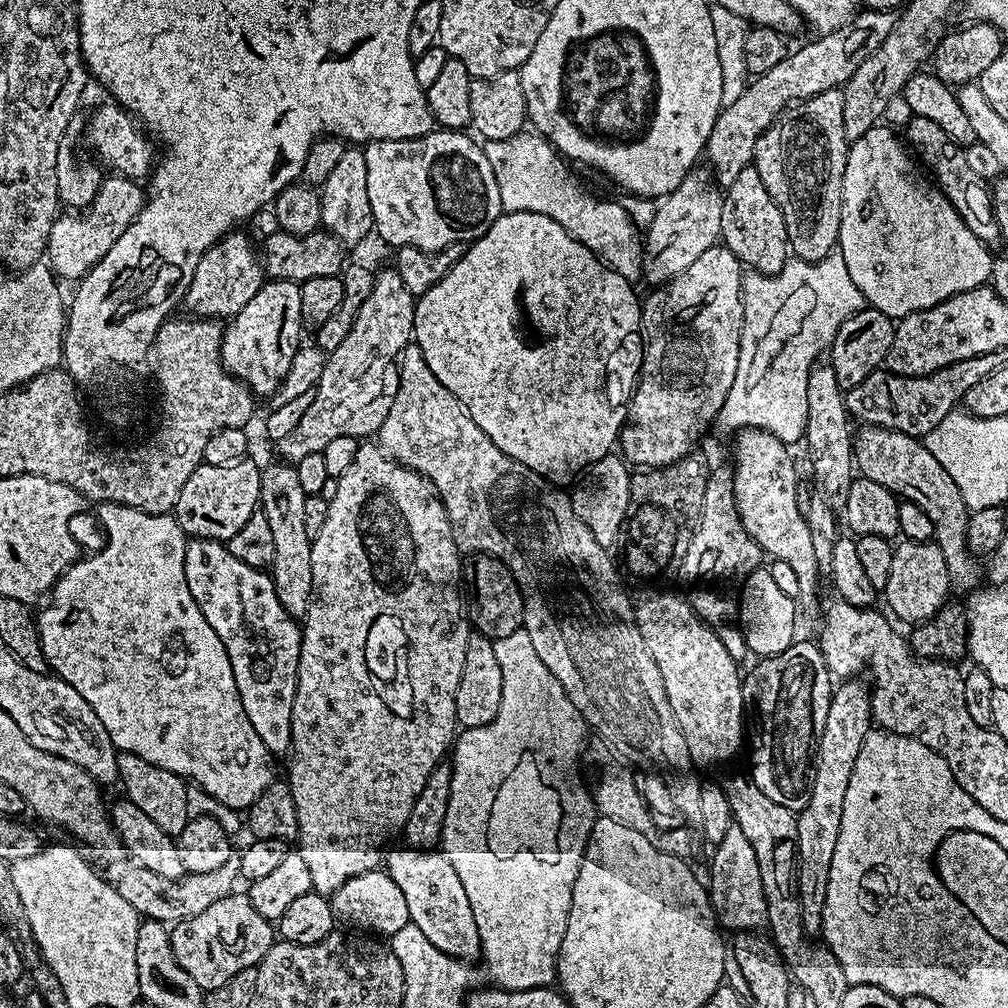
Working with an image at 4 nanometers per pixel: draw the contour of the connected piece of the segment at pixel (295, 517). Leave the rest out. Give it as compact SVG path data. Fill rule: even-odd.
M279 462L265 467L260 474L259 507L270 522L270 534L274 537L274 562L270 575L274 590L278 590L278 602L291 616L303 618L308 615L312 601L314 574L310 567L312 536L306 534L306 498L298 470L291 463Z

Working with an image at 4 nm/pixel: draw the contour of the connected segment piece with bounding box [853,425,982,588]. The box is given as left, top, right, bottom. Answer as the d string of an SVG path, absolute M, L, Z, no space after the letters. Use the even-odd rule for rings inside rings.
M863 425L854 440L853 455L863 479L885 486L901 501L917 504L922 514L934 522L934 542L942 550L942 558L946 558L948 578L955 587L957 584L960 588L972 588L979 582L980 576L982 580L981 565L980 568L976 565L979 564L977 557L968 551L966 528L970 510L962 498L962 490L958 490L946 468L919 437L889 428Z

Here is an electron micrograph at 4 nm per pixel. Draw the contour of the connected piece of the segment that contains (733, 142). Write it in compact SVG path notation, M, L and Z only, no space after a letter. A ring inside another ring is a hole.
M857 11L838 30L817 35L817 40L812 40L801 48L793 47L788 56L778 62L778 66L755 77L733 103L721 107L706 145L707 167L715 183L721 189L728 188L730 182L738 178L739 172L755 161L758 138L762 138L765 130L780 117L785 108L826 90L843 89L848 80L854 78L854 70L858 70L858 66L862 66L862 62L866 62L866 58L870 58L870 54L874 54L874 50L878 50L882 42L886 42L897 19L895 11Z

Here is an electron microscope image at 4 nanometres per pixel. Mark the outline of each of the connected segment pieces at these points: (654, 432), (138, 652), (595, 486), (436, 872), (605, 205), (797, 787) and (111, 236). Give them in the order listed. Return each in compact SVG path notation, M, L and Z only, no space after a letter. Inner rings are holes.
M717 246L711 248L710 250L702 250L702 254L698 254L697 256L693 256L692 261L690 262L690 266L686 266L686 270L682 270L682 274L678 274L677 276L672 277L671 280L666 284L659 285L655 290L652 290L652 293L649 294L648 300L643 301L642 304L642 349L644 348L644 356L642 352L642 359L638 364L638 379L634 385L634 391L632 393L632 398L628 406L628 418L624 422L623 428L620 430L620 438L618 441L619 451L622 453L623 459L627 461L629 465L639 466L641 469L647 470L649 468L665 468L668 464L673 464L675 460L680 460L683 456L689 455L693 451L692 448L696 443L700 440L700 435L703 434L704 431L711 429L713 427L716 415L722 410L722 406L726 402L726 394L730 394L730 386L734 386L734 374L738 374L738 350L740 349L740 319L742 318L742 278L744 277L744 272L742 271L742 265L737 256L732 253L726 247Z
M101 503L100 520L104 523L104 532L108 535L108 541L101 552L93 556L85 555L77 559L76 563L64 572L60 581L52 587L47 597L45 606L38 612L38 627L40 629L40 649L44 651L44 659L47 667L61 680L65 680L102 718L102 726L110 734L114 746L120 752L138 754L146 758L146 762L154 762L162 766L162 770L170 770L176 776L187 778L195 787L203 788L216 800L221 800L226 806L237 810L247 810L252 803L259 798L264 790L271 786L274 779L272 773L273 753L269 752L266 742L258 738L258 730L246 718L246 710L242 710L242 698L238 698L238 686L234 682L234 670L230 670L230 658L226 654L226 646L222 646L222 638L214 634L210 622L202 614L198 602L190 594L190 586L186 582L186 570L184 569L184 550L186 537L183 530L171 515L151 516L148 512L140 512L137 508L128 508L125 504Z
M609 454L588 465L579 480L580 485L570 492L574 514L578 514L578 518L582 518L582 526L594 534L594 542L598 542L598 546L615 549L615 544L617 547L621 543L624 521L628 518L632 485L629 465L619 455Z
M399 846L386 856L386 871L406 894L406 910L411 927L422 930L424 940L430 946L438 946L442 954L465 962L479 961L482 956L478 926L474 922L474 910L470 910L470 898L462 887L458 870L450 866L448 857L440 850L421 850Z
M523 132L508 139L483 143L487 161L498 183L504 212L546 214L582 242L620 277L637 283L643 273L644 247L639 225L627 214L623 203L600 200L588 194L568 172L567 161L537 132ZM641 240L641 242L640 242Z
M803 638L797 639L782 654L765 656L752 673L743 677L744 706L750 713L750 752L752 748L752 781L766 794L778 802L778 806L786 806L798 813L810 802L810 790L814 786L814 762L816 751L822 738L822 730L826 726L826 714L830 710L834 677L829 672L824 655L820 652L819 643Z
M119 174L105 175L100 181L100 189L96 197L89 202L87 208L77 211L72 216L57 215L52 229L50 230L50 238L46 249L46 260L50 265L53 273L61 281L73 280L79 281L88 275L88 271L95 266L98 261L105 256L110 250L110 246L118 237L126 231L134 222L134 218L140 213L140 209L144 207L146 199L145 189L140 189L141 185L137 181L129 180L128 177Z

